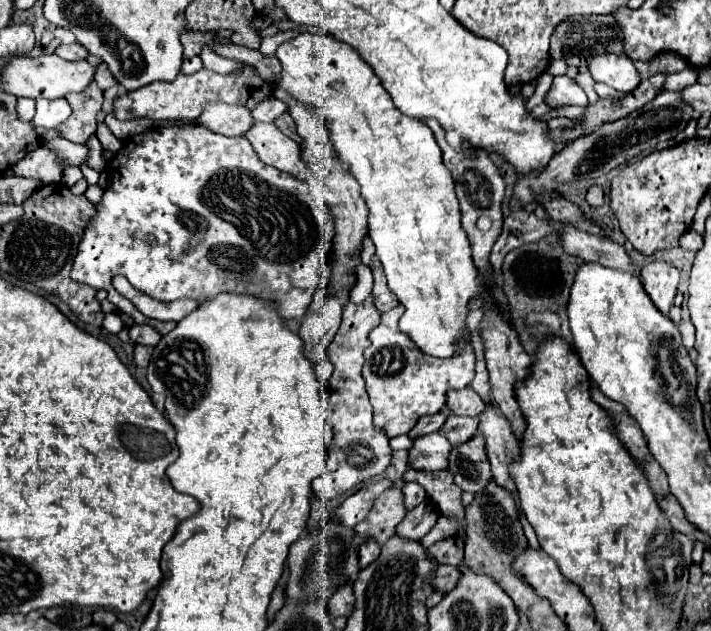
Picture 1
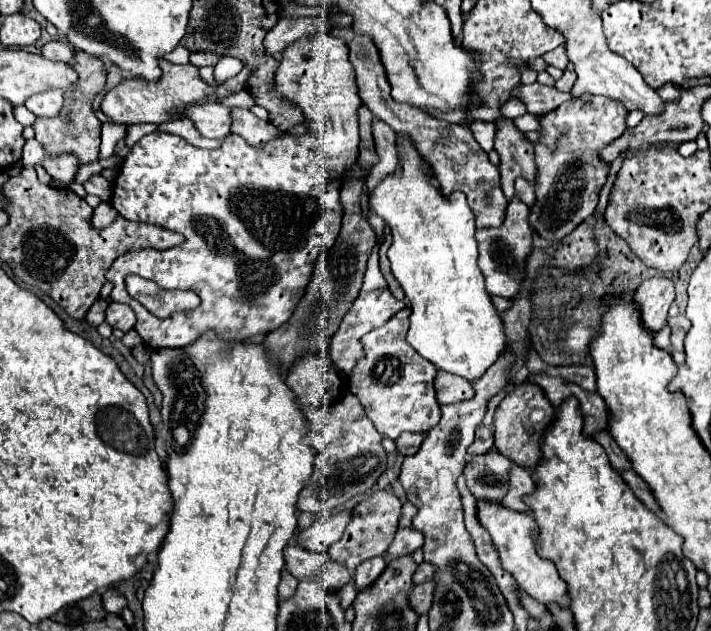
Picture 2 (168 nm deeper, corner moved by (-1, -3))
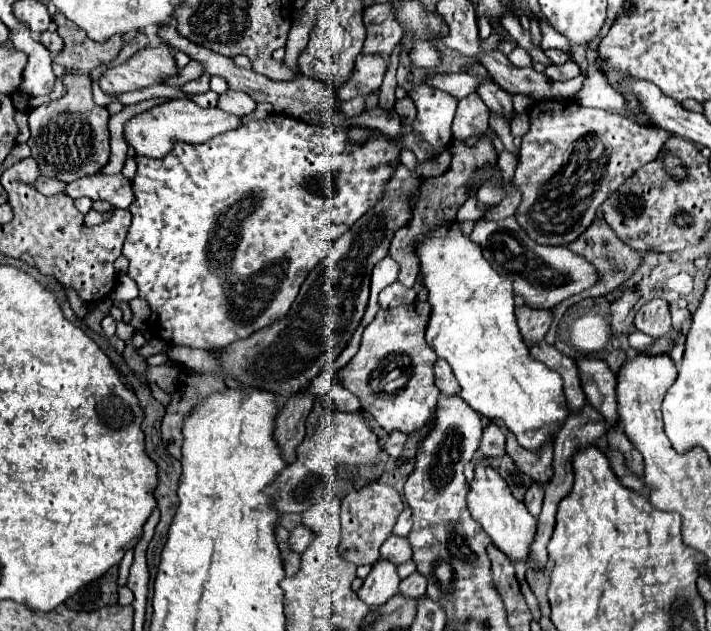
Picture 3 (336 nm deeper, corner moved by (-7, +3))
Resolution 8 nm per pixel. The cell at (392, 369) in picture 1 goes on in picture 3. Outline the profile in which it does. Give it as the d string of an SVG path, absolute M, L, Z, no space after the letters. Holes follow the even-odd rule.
M415 301L411 305L381 309L365 327L359 351L341 367L339 381L355 393L363 409L387 431L403 431L407 435L423 429L433 417L439 389L433 381L433 365L437 355L425 343L425 327L429 323L429 303Z

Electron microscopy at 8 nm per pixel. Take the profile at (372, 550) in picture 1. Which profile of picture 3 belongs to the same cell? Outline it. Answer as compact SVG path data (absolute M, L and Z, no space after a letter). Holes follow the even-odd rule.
M377 561L371 569L371 573L365 577L363 587L357 589L357 597L369 605L377 607L387 603L393 595L397 595L399 587L399 575L395 571L395 565L389 561Z

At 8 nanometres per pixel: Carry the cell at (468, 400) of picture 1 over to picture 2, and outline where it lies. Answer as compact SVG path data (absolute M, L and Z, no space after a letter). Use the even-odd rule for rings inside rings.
M439 371L435 379L435 387L437 387L437 401L441 405L453 405L453 403L465 401L475 393L475 387L467 379L451 373L443 373L443 371Z

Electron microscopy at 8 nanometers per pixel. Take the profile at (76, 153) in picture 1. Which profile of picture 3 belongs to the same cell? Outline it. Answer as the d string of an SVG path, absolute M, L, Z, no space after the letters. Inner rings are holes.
M203 73L199 79L189 81L189 83L183 85L181 89L183 89L185 93L205 93L205 91L209 91L209 79L211 79L211 75L209 75L209 73Z

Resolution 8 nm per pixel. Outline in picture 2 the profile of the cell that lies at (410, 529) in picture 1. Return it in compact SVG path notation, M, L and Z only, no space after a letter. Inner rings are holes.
M411 527L399 529L395 533L395 539L393 539L391 547L385 553L385 559L393 559L393 557L401 557L401 555L407 555L407 553L413 553L421 545L423 545L423 533L421 531L415 531Z

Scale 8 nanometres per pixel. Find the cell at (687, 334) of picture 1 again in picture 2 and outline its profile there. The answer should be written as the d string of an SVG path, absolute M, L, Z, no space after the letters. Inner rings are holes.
M681 313L679 317L669 319L669 325L671 325L671 329L673 329L673 335L671 335L673 349L675 349L675 351L683 351L683 341L685 341L685 335L687 335L687 331L689 331L689 319Z

